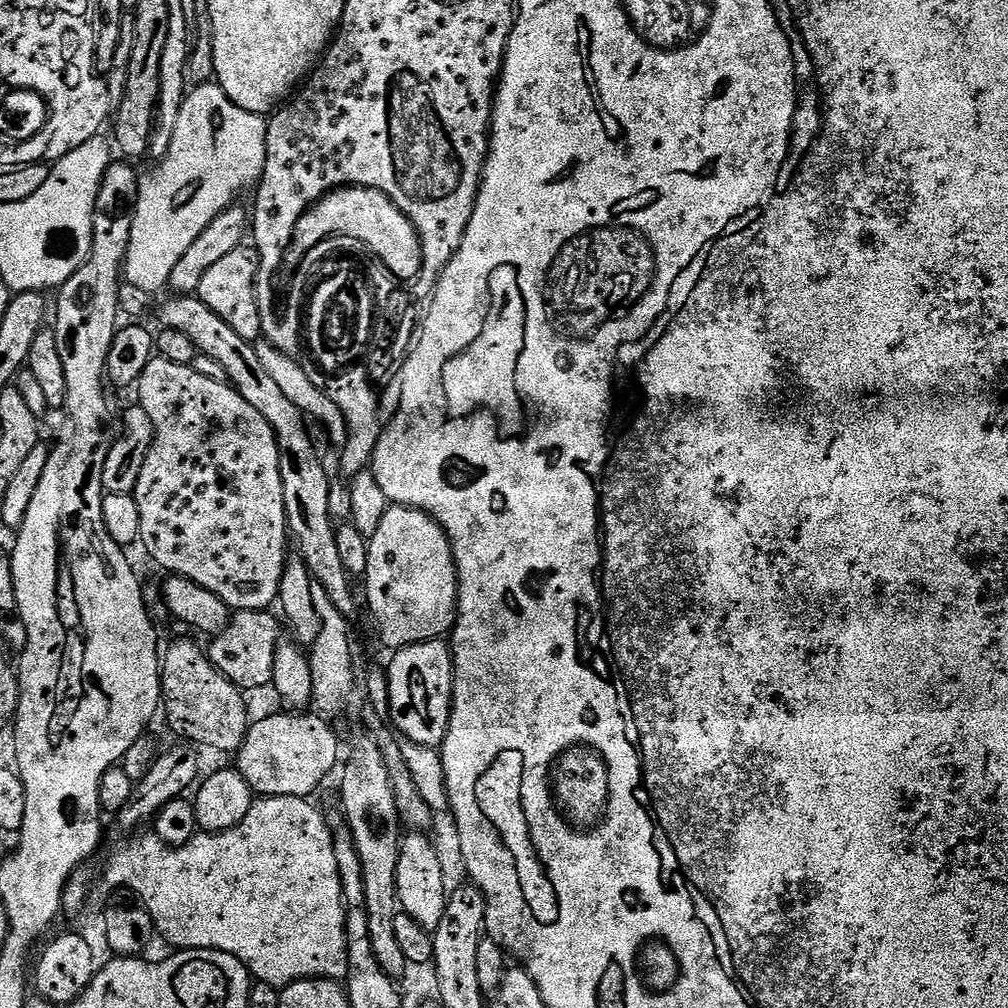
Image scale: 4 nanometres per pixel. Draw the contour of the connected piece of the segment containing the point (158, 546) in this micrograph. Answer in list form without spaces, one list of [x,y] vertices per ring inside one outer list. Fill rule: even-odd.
[[[153,358],[146,366],[146,370],[142,370],[138,381],[139,388],[139,407],[144,408],[146,414],[150,414],[150,422],[154,426],[154,434],[156,435],[146,454],[146,462],[142,462],[142,474],[138,474],[134,493],[138,502],[138,518],[142,518],[139,543],[144,544],[149,558],[158,567],[165,568],[165,573],[181,576],[202,586],[202,590],[210,590],[210,594],[218,594],[218,598],[222,598],[222,602],[226,602],[226,606],[230,610],[263,612],[271,609],[273,607],[271,604],[277,603],[285,561],[290,556],[290,551],[288,551],[288,544],[290,548],[288,515],[282,494],[280,447],[276,441],[272,423],[266,418],[262,418],[262,414],[258,414],[258,410],[254,410],[254,406],[250,406],[250,402],[246,402],[246,398],[242,398],[242,394],[238,394],[231,384],[214,382],[214,378],[205,378],[204,375],[198,374],[198,370],[194,370],[191,364],[179,364],[163,358]]]

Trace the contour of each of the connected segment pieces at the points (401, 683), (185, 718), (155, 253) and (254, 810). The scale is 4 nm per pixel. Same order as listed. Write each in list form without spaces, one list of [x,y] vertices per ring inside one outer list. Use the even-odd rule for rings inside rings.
[[[443,639],[411,644],[391,653],[392,661],[386,664],[390,686],[390,724],[403,739],[418,746],[439,749],[448,733],[448,719],[452,717],[452,650]]]
[[[176,640],[163,649],[160,657],[160,698],[163,715],[168,715],[168,724],[180,735],[181,741],[192,746],[214,746],[229,754],[239,752],[248,733],[249,719],[244,693],[214,667],[208,653],[192,640]]]
[[[209,82],[206,84],[196,84],[195,87],[191,89],[185,95],[184,101],[181,104],[181,110],[178,112],[178,122],[175,123],[173,137],[170,140],[170,146],[169,146],[169,152],[165,154],[164,159],[159,161],[155,165],[156,169],[153,170],[152,173],[149,174],[147,177],[146,175],[143,177],[142,180],[142,187],[140,192],[136,196],[136,213],[134,214],[134,218],[132,219],[132,241],[130,242],[130,246],[128,247],[128,259],[126,261],[126,280],[127,283],[133,284],[134,286],[138,286],[141,290],[146,290],[148,292],[151,292],[153,294],[159,293],[159,288],[162,288],[162,290],[168,288],[168,279],[170,278],[170,274],[174,270],[174,266],[178,266],[178,262],[182,262],[182,254],[186,254],[186,250],[190,250],[190,246],[194,246],[194,238],[198,238],[198,234],[202,234],[202,230],[206,230],[206,226],[210,226],[210,222],[214,222],[214,218],[218,218],[218,214],[222,214],[224,211],[226,211],[227,208],[233,207],[234,201],[232,200],[235,198],[236,195],[239,194],[240,191],[243,190],[243,188],[251,189],[253,185],[259,181],[260,177],[264,175],[264,163],[266,162],[266,134],[268,133],[268,120],[265,119],[264,116],[259,116],[258,114],[254,114],[250,110],[242,110],[242,106],[238,106],[235,104],[233,100],[230,99],[230,97],[225,94],[223,90],[220,89],[220,85],[215,82]]]
[[[266,796],[257,799],[253,803],[252,808],[246,814],[246,818],[242,818],[242,822],[238,822],[230,830],[225,832],[206,832],[201,831],[194,838],[190,838],[190,842],[186,842],[182,846],[177,848],[170,847],[166,842],[162,842],[156,836],[155,831],[148,830],[148,832],[141,831],[139,834],[133,835],[131,838],[133,840],[128,840],[112,857],[108,860],[108,865],[104,868],[104,884],[108,888],[124,888],[128,887],[130,891],[137,892],[140,895],[139,903],[149,912],[152,916],[152,920],[156,923],[156,931],[162,937],[165,936],[173,945],[171,946],[176,950],[183,950],[186,948],[209,948],[210,950],[222,950],[226,954],[234,954],[234,958],[238,958],[244,964],[244,967],[248,969],[249,973],[259,983],[262,984],[273,984],[275,988],[282,989],[285,985],[292,984],[296,980],[306,979],[308,977],[316,977],[318,979],[328,979],[337,982],[343,981],[348,974],[348,939],[346,938],[346,926],[344,925],[344,895],[342,894],[342,886],[340,885],[340,879],[338,878],[338,862],[334,858],[334,842],[332,841],[333,829],[328,828],[328,824],[324,821],[324,816],[315,808],[314,805],[308,804],[309,802],[305,797],[302,796]]]

